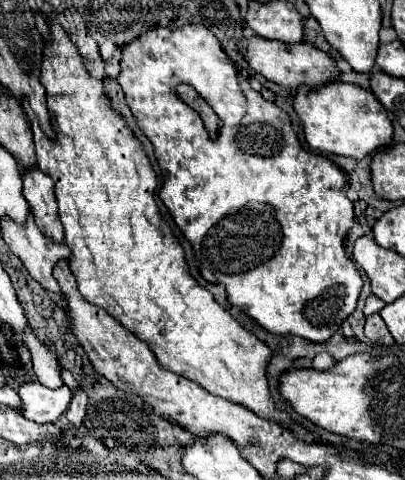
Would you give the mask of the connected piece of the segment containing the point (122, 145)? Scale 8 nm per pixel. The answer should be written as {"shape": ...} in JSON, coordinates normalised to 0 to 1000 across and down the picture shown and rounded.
{"shape":[[[121,48],[126,85],[111,102],[101,173],[116,185],[116,219],[126,235],[126,260],[141,277],[141,290],[126,294],[96,265],[91,244],[57,215],[62,235],[72,240],[81,285],[86,285],[86,315],[91,315],[91,348],[136,377],[136,406],[146,423],[146,452],[160,473],[160,510],[175,519],[175,565],[190,581],[195,606],[205,619],[284,660],[314,690],[333,702],[358,710],[373,731],[383,735],[398,765],[432,773],[511,815],[595,840],[600,848],[620,852],[640,869],[674,873],[694,881],[704,894],[728,902],[733,915],[753,923],[773,923],[778,906],[728,877],[714,860],[684,852],[664,790],[659,765],[669,752],[669,727],[644,715],[630,698],[600,685],[531,623],[526,615],[501,602],[467,569],[452,519],[432,490],[422,485],[417,469],[398,456],[378,398],[388,390],[388,369],[368,344],[368,331],[353,319],[348,298],[333,281],[314,269],[309,248],[284,235],[259,202],[254,177],[240,165],[225,165],[205,127],[195,123],[190,98],[165,81],[165,69],[141,48]]]}

